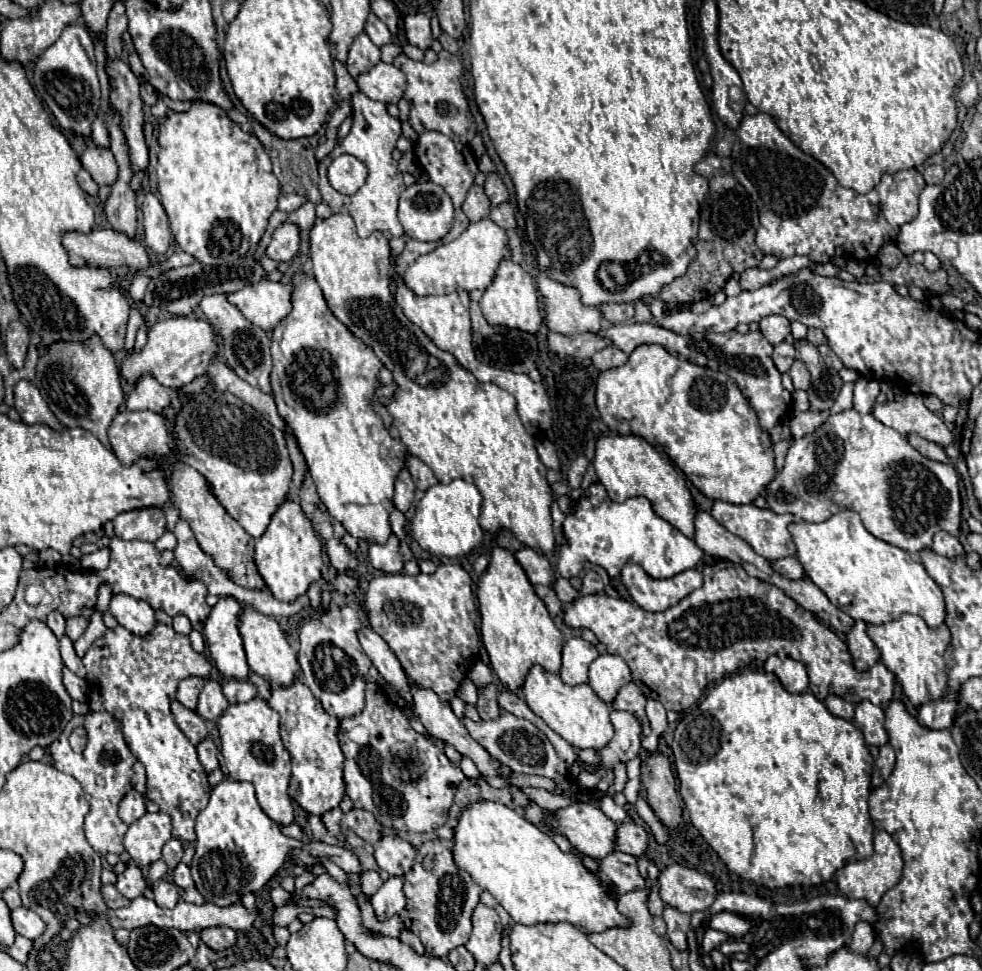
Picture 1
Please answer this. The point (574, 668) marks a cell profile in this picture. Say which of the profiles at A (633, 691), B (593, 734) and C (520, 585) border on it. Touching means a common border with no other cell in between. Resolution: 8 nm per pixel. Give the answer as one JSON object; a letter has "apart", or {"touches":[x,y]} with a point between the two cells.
{"A":"apart","B":{"touches":[568,683]},"C":{"touches":[561,656]}}

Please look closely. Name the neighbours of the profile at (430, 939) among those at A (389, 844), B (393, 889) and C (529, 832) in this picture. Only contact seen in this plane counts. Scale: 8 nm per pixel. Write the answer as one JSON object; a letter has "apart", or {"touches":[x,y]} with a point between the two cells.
{"A":{"touches":[413,864]},"B":{"touches":[403,892]},"C":{"touches":[464,869]}}

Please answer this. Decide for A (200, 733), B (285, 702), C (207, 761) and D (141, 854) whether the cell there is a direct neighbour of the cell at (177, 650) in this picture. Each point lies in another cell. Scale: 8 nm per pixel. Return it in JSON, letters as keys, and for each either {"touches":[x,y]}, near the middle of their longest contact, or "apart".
{"A":{"touches":[179,726]},"B":"apart","C":{"touches":[199,761]},"D":{"touches":[171,821]}}

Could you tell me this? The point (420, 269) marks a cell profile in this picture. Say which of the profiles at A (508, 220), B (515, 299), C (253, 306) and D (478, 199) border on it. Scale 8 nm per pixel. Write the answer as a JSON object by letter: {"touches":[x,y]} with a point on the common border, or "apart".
{"A":{"touches":[497,223]},"B":{"touches":[495,274]},"C":"apart","D":{"touches":[480,219]}}

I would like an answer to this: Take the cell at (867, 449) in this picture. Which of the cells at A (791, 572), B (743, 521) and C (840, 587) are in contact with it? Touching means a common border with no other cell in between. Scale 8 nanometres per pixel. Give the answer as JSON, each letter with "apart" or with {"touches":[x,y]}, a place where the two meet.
{"A":"apart","B":{"touches":[782,513]},"C":{"touches":[863,525]}}

